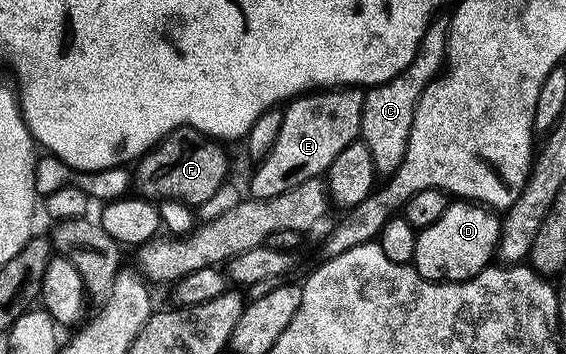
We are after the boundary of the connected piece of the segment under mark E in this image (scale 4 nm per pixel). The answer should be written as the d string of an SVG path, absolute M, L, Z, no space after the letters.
M324 89L299 96L283 111L281 137L273 153L258 164L251 179L252 200L281 197L305 181L323 179L331 166L354 143L360 142L363 130L364 92L359 89Z

